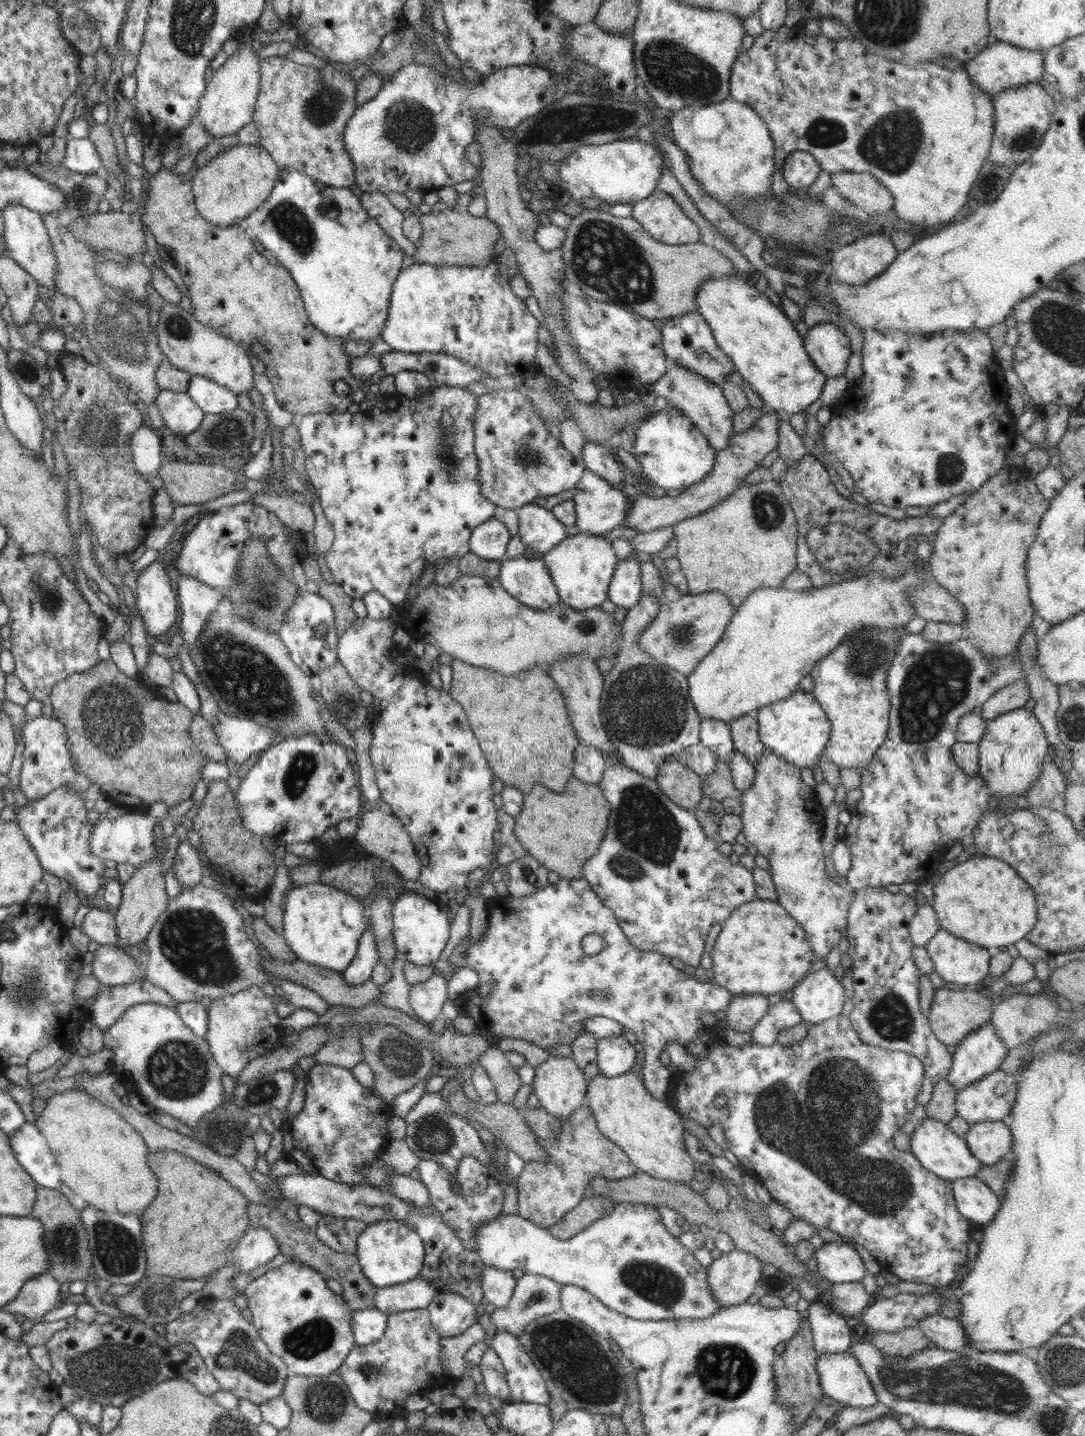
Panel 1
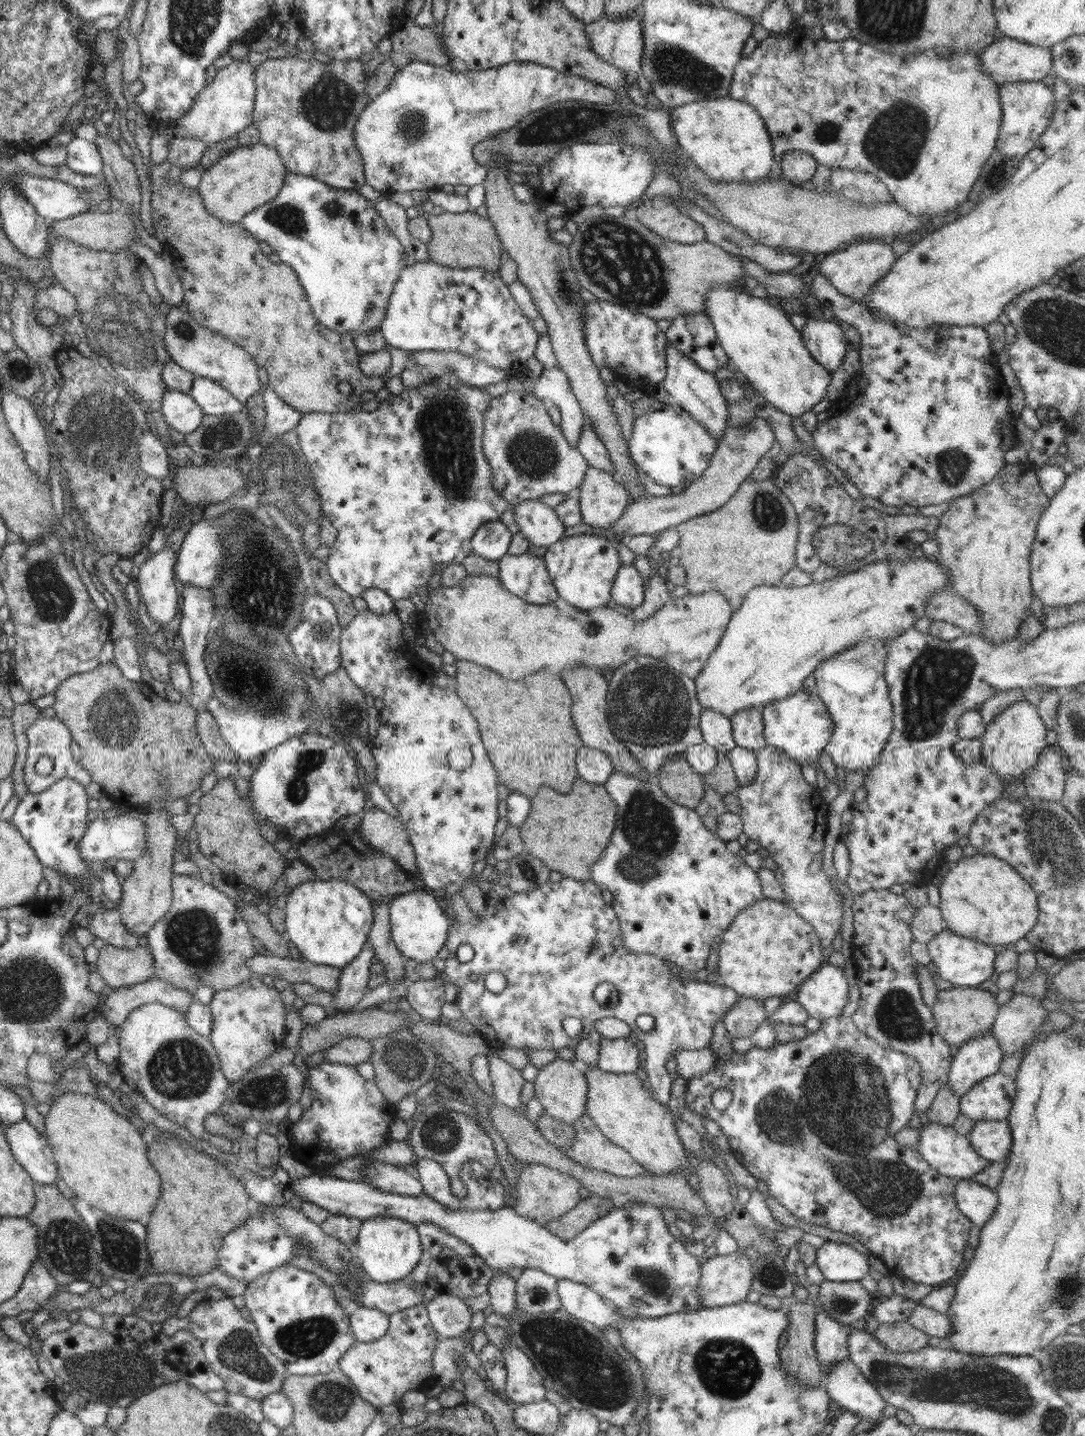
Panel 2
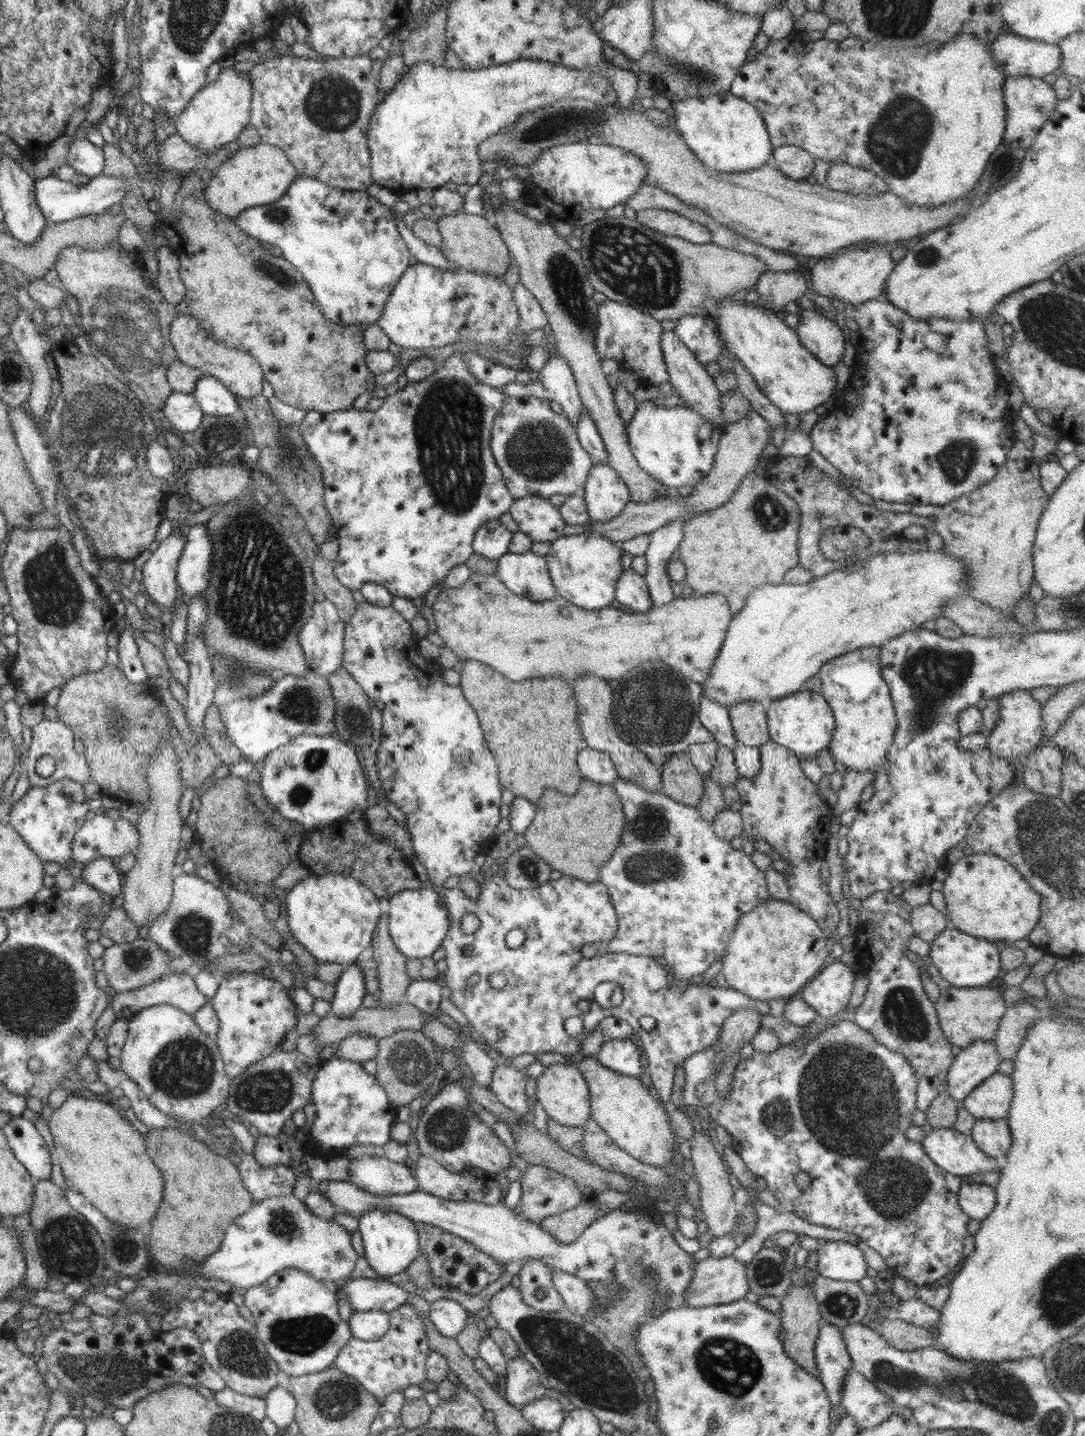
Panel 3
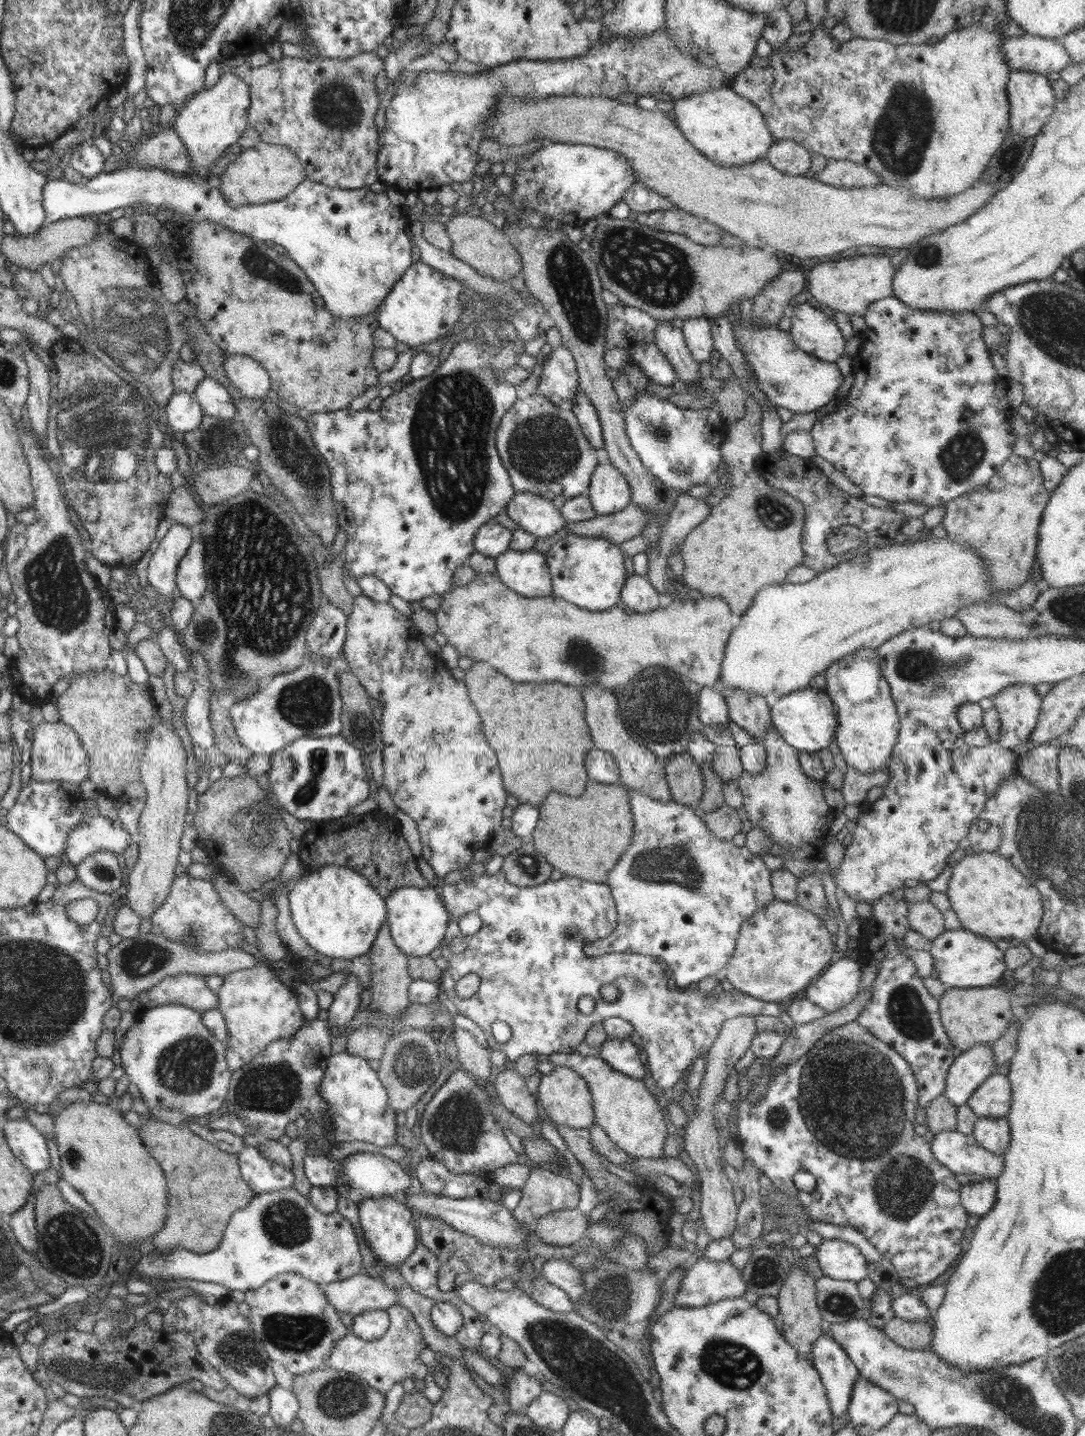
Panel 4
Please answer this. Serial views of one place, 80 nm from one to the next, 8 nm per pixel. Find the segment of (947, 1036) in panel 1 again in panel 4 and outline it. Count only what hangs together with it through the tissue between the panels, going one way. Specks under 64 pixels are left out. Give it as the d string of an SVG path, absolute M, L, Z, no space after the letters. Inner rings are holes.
M994 985L978 989L946 988L939 1000L939 1015L953 1046L958 1046L962 1051L977 1044L991 1047L1015 1016L1010 1007L1010 997L1011 992Z

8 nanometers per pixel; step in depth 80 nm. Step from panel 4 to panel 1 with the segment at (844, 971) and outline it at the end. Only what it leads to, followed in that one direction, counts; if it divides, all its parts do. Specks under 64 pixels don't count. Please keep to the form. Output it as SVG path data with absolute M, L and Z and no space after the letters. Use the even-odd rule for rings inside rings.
M828 967L808 972L793 986L791 1001L805 1024L818 1025L841 1014L847 997L842 983L833 972Z

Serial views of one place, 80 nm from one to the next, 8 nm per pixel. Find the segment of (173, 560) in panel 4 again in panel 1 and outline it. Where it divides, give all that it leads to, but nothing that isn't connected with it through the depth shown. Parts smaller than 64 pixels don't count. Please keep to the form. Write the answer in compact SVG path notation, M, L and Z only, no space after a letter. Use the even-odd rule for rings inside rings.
M154 561L144 570L136 582L135 606L150 638L159 640L174 625L176 595L172 591L166 567Z

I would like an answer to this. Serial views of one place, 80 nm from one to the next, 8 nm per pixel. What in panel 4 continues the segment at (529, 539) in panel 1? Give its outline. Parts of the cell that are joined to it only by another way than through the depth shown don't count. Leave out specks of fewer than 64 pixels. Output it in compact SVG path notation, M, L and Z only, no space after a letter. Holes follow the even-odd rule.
M530 492L514 493L504 511L519 528L537 538L556 534L566 523L553 501Z

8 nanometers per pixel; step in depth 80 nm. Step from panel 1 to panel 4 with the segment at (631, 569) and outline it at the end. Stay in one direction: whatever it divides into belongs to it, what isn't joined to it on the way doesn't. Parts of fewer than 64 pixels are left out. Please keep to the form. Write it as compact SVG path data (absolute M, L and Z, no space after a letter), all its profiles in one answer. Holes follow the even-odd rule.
M640 575L626 577L620 591L620 598L628 608L642 614L656 610L667 602L662 594L657 593L647 577Z

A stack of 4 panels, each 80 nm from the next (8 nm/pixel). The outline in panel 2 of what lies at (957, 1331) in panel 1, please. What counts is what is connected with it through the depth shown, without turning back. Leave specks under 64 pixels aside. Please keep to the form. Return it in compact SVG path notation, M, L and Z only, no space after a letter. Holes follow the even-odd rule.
M919 1303L915 1306L913 1313L907 1318L906 1322L918 1328L928 1336L936 1336L946 1340L953 1332L950 1319L945 1315L925 1305Z

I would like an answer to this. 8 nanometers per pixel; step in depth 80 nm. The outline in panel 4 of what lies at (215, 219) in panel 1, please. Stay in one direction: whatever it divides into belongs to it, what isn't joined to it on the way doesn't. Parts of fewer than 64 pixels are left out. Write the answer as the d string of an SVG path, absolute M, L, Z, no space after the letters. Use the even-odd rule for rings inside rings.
M261 141L257 146L244 149L223 174L214 180L217 188L228 199L229 205L237 208L243 205L262 205L284 199L287 194L306 182L306 173L296 153L288 147Z

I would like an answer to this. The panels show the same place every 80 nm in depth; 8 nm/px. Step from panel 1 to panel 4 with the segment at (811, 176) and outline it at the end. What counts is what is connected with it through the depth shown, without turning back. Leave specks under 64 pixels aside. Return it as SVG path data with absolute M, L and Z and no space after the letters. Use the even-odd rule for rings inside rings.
M792 140L773 142L765 158L778 171L789 176L801 176L811 169L809 151Z

